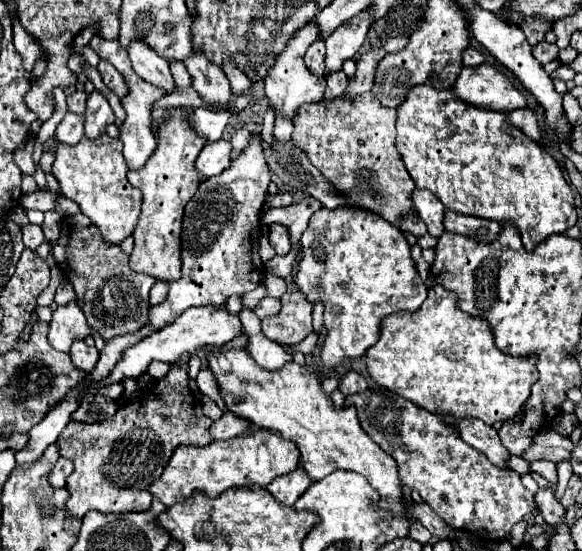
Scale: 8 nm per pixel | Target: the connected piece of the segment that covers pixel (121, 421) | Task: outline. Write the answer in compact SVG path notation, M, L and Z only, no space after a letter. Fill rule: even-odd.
M171 365L169 373L165 379L157 381L151 385L151 395L131 399L125 405L117 409L117 413L111 419L105 419L95 425L79 423L79 421L69 421L69 425L63 429L63 433L57 439L59 453L63 457L71 457L75 463L75 471L67 477L67 513L69 517L81 521L89 511L99 511L99 513L137 513L137 511L147 511L151 505L153 495L149 493L147 485L151 485L155 479L161 477L165 465L169 463L175 447L179 445L197 445L203 447L211 443L209 435L209 425L213 423L209 417L203 415L201 403L195 399L195 395L189 389L189 365Z

